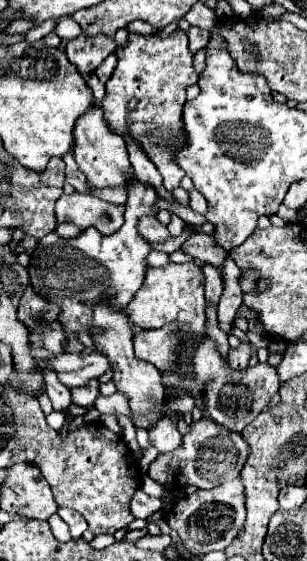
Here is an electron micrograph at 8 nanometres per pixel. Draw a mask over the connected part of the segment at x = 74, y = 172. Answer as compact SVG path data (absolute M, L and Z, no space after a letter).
M66 153L66 155L62 157L62 161L66 163L66 183L74 185L76 191L80 191L80 193L90 193L92 189L88 187L84 173L78 169L78 165L76 165L76 161L74 161L74 155L72 155L72 153Z

